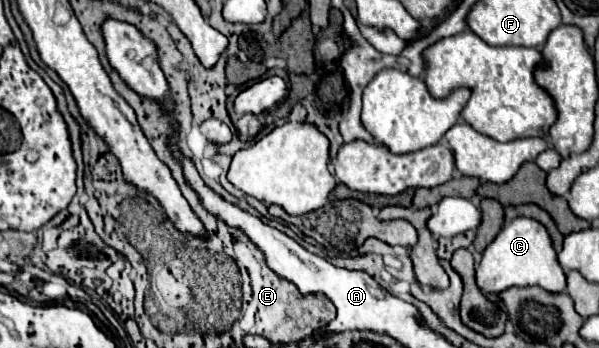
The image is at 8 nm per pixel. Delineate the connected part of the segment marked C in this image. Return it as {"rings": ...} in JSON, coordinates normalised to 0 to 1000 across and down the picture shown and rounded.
{"rings":[[[860,626],[853,644],[843,644],[840,661],[830,672],[830,684],[810,713],[806,724],[806,741],[803,741],[803,759],[796,770],[796,822],[806,833],[806,839],[840,839],[853,822],[900,822],[920,845],[930,845],[930,839],[943,839],[947,833],[947,799],[943,799],[943,782],[940,770],[933,764],[933,747],[930,747],[930,724],[923,713],[923,695],[920,695],[920,678],[917,667],[910,661],[907,644],[900,644],[896,632],[886,632],[886,626]]]}

